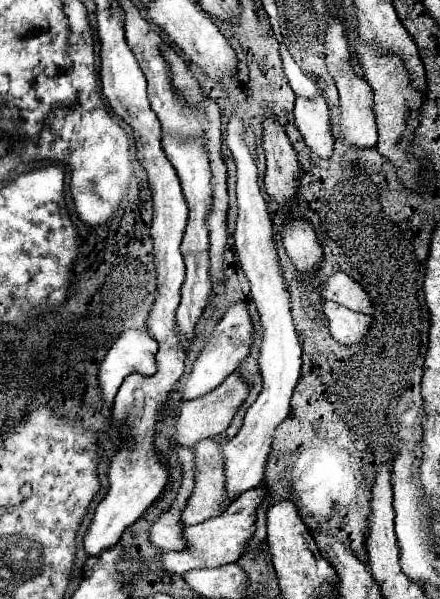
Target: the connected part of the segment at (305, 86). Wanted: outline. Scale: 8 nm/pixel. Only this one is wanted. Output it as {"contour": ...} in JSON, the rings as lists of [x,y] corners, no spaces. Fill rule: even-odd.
{"contour":[[[287,68],[287,78],[289,78],[289,84],[293,88],[293,92],[297,96],[303,96],[303,98],[315,98],[319,94],[319,88],[317,84],[309,78],[309,76],[303,76],[303,72],[295,70],[295,68]],[[295,74],[295,76],[293,76]]]}

